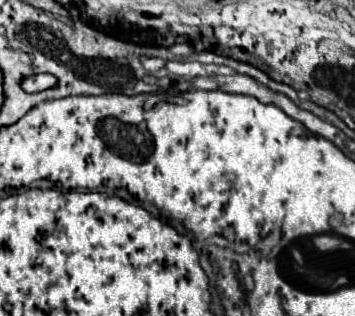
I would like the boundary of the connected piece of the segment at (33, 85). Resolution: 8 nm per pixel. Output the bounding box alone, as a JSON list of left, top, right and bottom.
[21,75,57,93]

